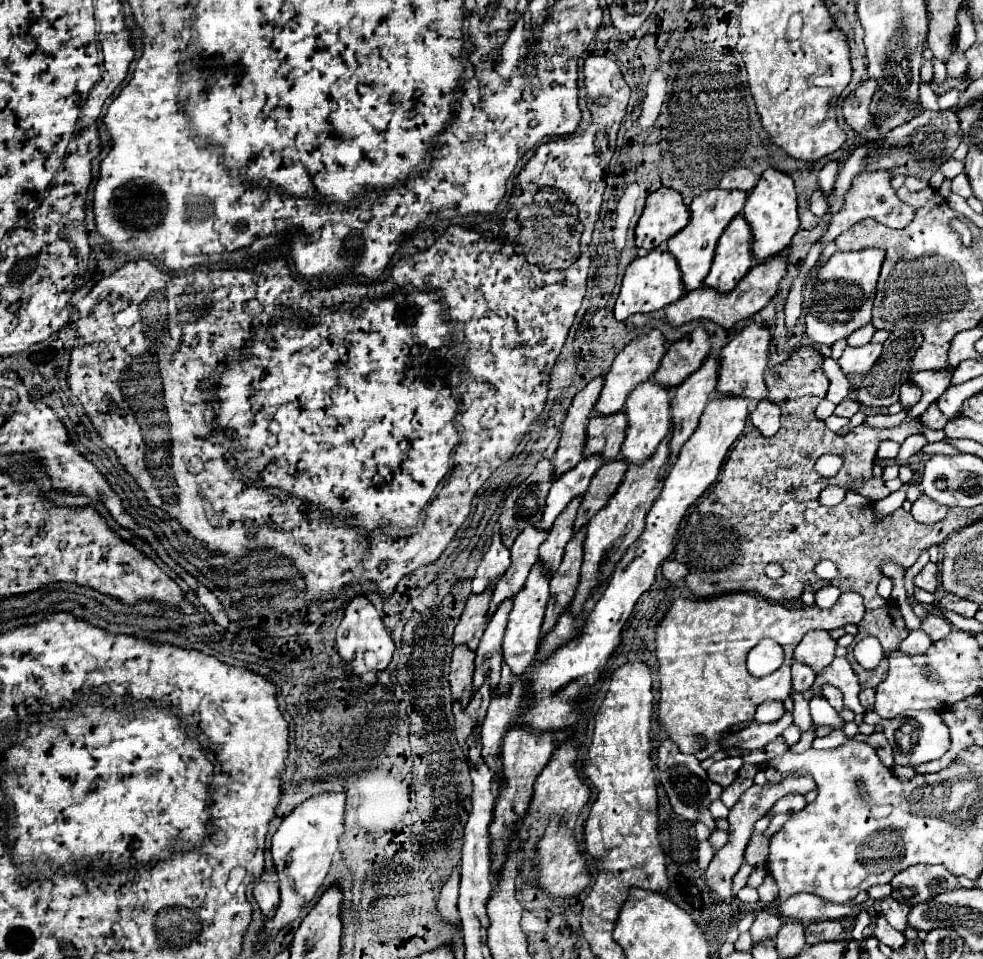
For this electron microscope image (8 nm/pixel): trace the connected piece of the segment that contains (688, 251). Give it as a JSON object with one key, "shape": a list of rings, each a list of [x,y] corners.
{"shape":[[[724,189],[704,191],[702,195],[694,197],[694,201],[690,205],[690,225],[684,227],[680,233],[676,233],[674,237],[668,239],[668,251],[678,261],[678,267],[680,267],[680,273],[682,273],[682,283],[684,283],[684,291],[686,293],[702,287],[702,281],[708,275],[710,265],[712,265],[712,259],[714,259],[716,241],[722,235],[722,231],[728,227],[728,223],[736,215],[740,215],[740,211],[744,207],[744,201],[746,201],[746,193],[724,191]]]}

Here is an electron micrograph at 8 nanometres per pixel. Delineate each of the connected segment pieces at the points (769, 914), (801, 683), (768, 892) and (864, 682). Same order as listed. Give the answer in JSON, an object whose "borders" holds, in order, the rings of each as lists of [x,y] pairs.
{"borders":[[[[760,911],[756,915],[752,929],[750,929],[754,943],[764,941],[764,939],[772,939],[776,935],[776,931],[780,929],[780,925],[782,925],[782,921],[776,911]]],[[[800,661],[792,663],[792,689],[794,691],[804,691],[812,687],[814,679],[816,679],[816,671],[810,665],[800,663]]],[[[772,875],[764,879],[764,883],[758,887],[758,893],[762,903],[772,903],[776,899],[776,881],[772,881]]],[[[850,645],[848,649],[848,655],[846,655],[846,659],[850,661],[850,665],[852,665],[852,669],[854,669],[854,673],[858,675],[858,679],[860,679],[860,687],[864,689],[864,687],[876,687],[880,681],[884,681],[884,677],[886,677],[886,673],[888,673],[888,665],[886,663],[880,663],[876,669],[864,669],[864,667],[860,667],[858,665],[858,661],[854,659],[854,655],[852,655],[852,647],[854,645]]]]}

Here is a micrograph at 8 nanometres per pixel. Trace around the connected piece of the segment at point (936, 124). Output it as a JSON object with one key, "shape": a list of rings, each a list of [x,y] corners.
{"shape":[[[924,109],[920,115],[916,115],[912,121],[888,131],[880,141],[868,141],[860,145],[848,161],[842,163],[836,189],[828,197],[830,213],[836,213],[840,207],[842,195],[848,191],[848,185],[852,183],[852,177],[860,173],[860,169],[896,169],[898,175],[914,175],[918,179],[930,179],[934,171],[940,169],[944,161],[950,159],[950,155],[956,151],[960,143],[960,123],[956,113],[952,109],[946,111],[928,111]]]}

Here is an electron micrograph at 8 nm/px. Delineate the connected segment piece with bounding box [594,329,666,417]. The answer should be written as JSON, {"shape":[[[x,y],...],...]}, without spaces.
{"shape":[[[652,329],[648,335],[640,335],[638,339],[634,339],[632,343],[628,343],[614,359],[608,375],[604,377],[604,387],[600,391],[600,399],[598,403],[594,405],[594,413],[596,415],[612,415],[612,413],[620,413],[624,403],[626,403],[626,397],[630,395],[630,391],[648,381],[652,373],[656,373],[658,365],[660,365],[660,359],[664,357],[666,353],[666,341],[662,337],[662,333],[658,329]]]}

